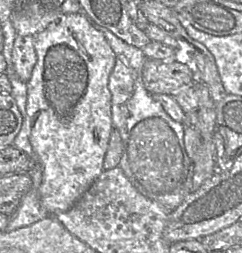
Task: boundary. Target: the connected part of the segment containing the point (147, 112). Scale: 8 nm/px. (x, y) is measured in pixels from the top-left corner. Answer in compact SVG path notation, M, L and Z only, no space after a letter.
M98 26L115 53L116 62L110 74L108 88L111 93L111 118L122 141L122 156L119 168L132 185L145 197L159 203L169 212L174 211L193 191L194 163L184 144L184 126L174 121L155 101L143 84L143 66L147 59L143 49L124 42L108 29Z

